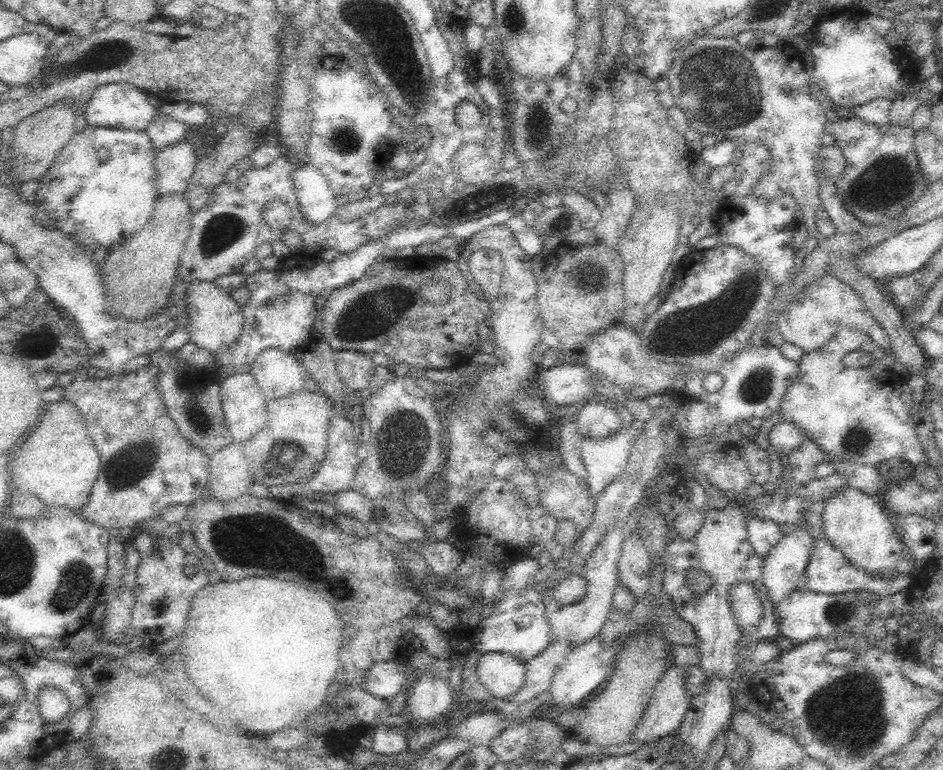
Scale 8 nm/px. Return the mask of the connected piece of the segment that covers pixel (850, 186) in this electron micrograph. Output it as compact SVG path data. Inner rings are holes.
M851 116L829 123L826 132L834 136L846 159L843 173L833 179L840 201L865 226L888 227L926 190L926 177L913 147L916 132L909 124L876 126Z

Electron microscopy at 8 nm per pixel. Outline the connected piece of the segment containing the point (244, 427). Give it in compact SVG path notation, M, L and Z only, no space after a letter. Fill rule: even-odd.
M250 372L228 375L220 385L225 423L236 442L252 438L266 424L266 398Z

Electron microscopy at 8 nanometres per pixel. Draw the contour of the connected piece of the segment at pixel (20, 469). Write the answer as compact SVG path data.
M63 398L46 403L43 412L34 432L14 454L10 466L12 480L20 492L38 496L44 506L82 508L88 502L92 484L96 482L100 454L88 436L85 418L72 401Z

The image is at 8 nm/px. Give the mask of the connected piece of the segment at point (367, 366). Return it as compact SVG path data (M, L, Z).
M356 350L334 351L335 367L349 393L360 391L368 393L372 390L375 364L372 358Z

